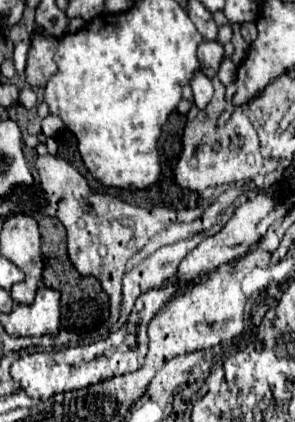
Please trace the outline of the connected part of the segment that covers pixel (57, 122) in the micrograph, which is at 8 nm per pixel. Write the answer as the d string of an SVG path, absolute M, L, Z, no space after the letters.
M46 116L42 120L42 134L44 136L56 136L62 128L64 128L64 124L62 124L62 120L58 116Z

